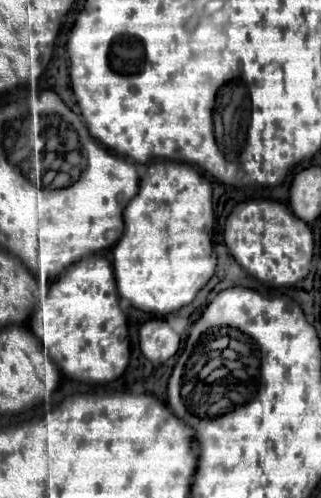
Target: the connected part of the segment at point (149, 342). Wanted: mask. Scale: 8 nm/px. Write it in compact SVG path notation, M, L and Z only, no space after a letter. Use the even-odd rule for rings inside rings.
M158 317L148 319L138 329L140 335L140 351L142 355L152 363L164 363L168 361L180 345L180 335Z

